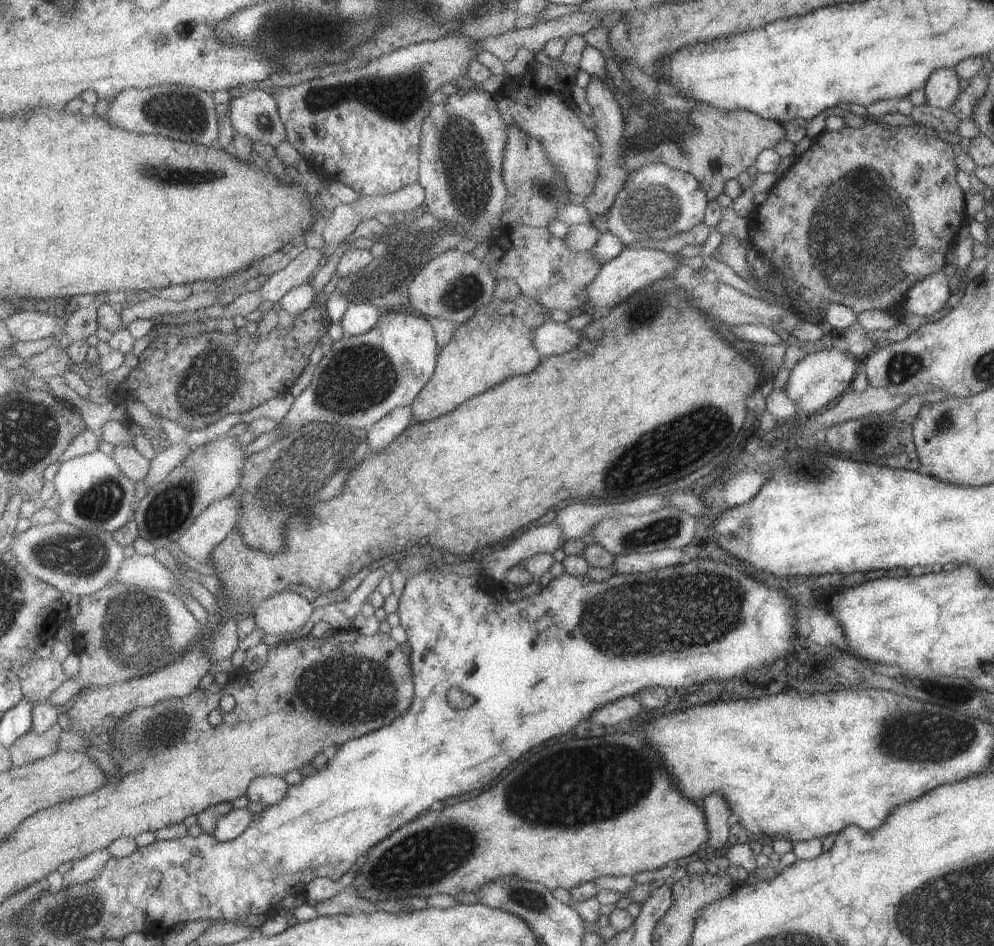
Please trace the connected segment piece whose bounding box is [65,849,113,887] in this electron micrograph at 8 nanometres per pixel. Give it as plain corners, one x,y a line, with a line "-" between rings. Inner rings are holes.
108,849
94,852
87,858
75,862
72,870
65,876
66,885
79,886
100,879
113,855

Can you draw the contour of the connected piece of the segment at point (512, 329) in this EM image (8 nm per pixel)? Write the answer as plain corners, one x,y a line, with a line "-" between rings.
520,294
513,301
495,298
494,302
489,307
482,309
472,321
457,328
452,342
443,350
437,367
437,375
433,380
430,380
413,405
416,422
426,423
450,415
477,395
493,390
516,376
530,374
530,372
538,370
544,356
538,351
533,340
533,331
536,327
550,321
550,319
546,320
548,312
550,312
549,309
524,294

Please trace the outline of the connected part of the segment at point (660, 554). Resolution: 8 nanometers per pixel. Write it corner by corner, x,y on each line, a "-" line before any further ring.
661,549
650,553
636,553
634,556
623,556
616,558
614,565
616,575
631,573
646,573
650,570
678,565
683,562
684,550

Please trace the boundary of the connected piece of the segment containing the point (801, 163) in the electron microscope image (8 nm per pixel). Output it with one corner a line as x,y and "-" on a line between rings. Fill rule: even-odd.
872,121
865,123
861,128
846,126
843,130
832,132
825,129
815,136
810,148
796,158
784,177
778,178
768,191
770,194
768,199
762,205
756,206
749,214
747,218
748,242
781,273
784,297
792,301
799,313
826,312
830,304
842,304
848,306
856,314
862,312
894,313
900,320
907,291
918,282
925,280
930,274
940,271
947,264
946,255
964,227
966,202
965,194
956,180
958,171
953,146
940,140
938,132
918,123
913,126
890,126

